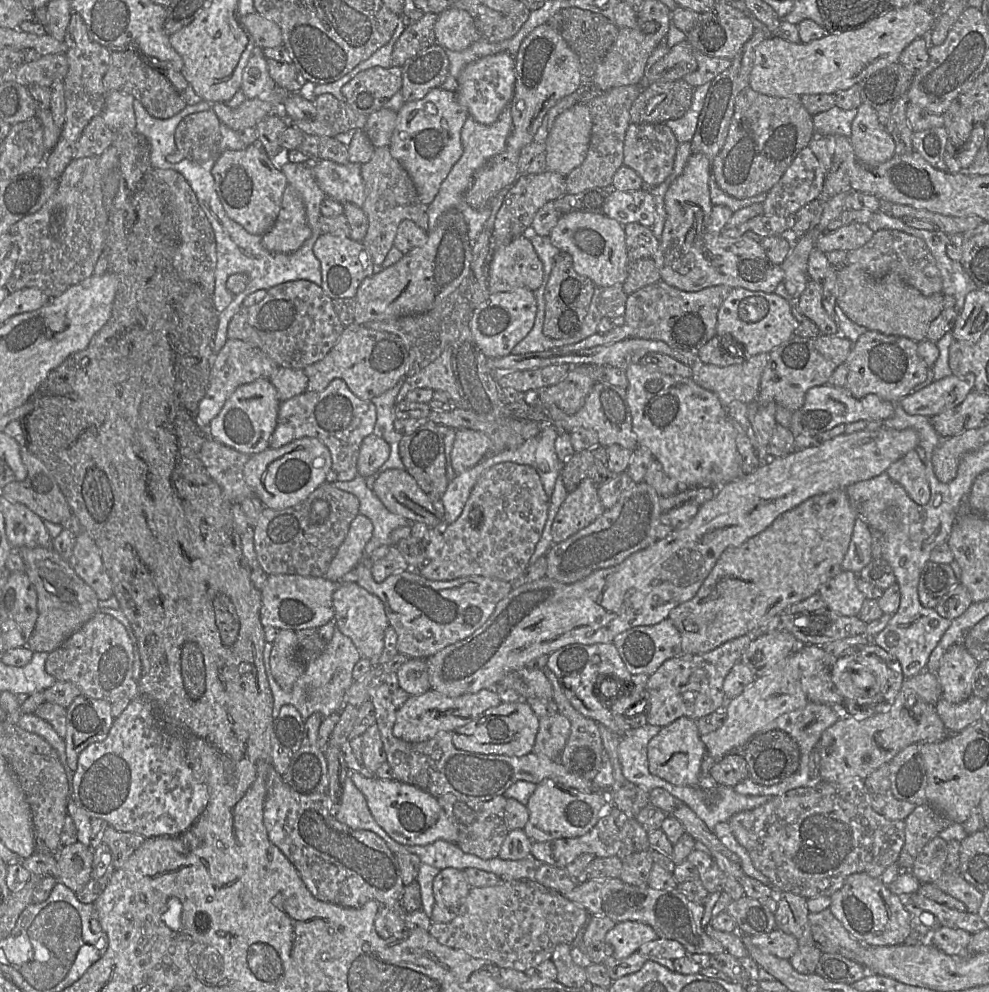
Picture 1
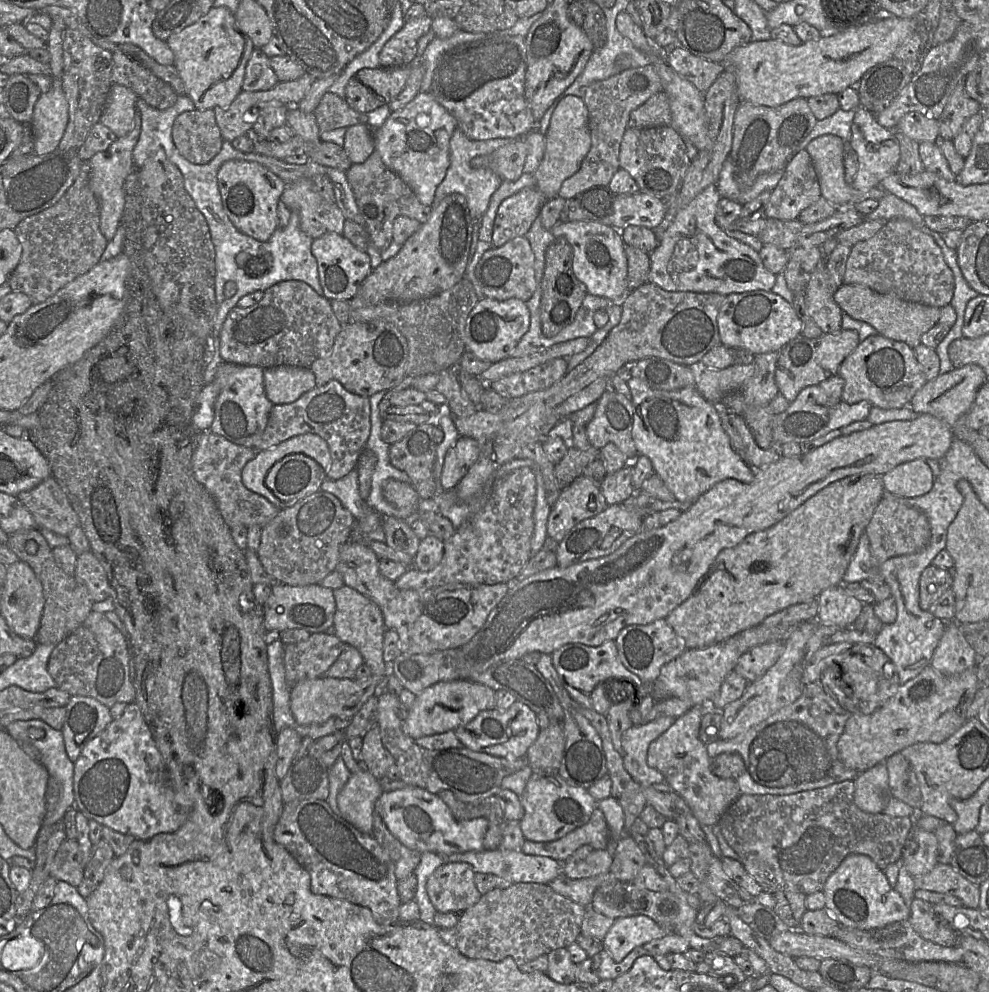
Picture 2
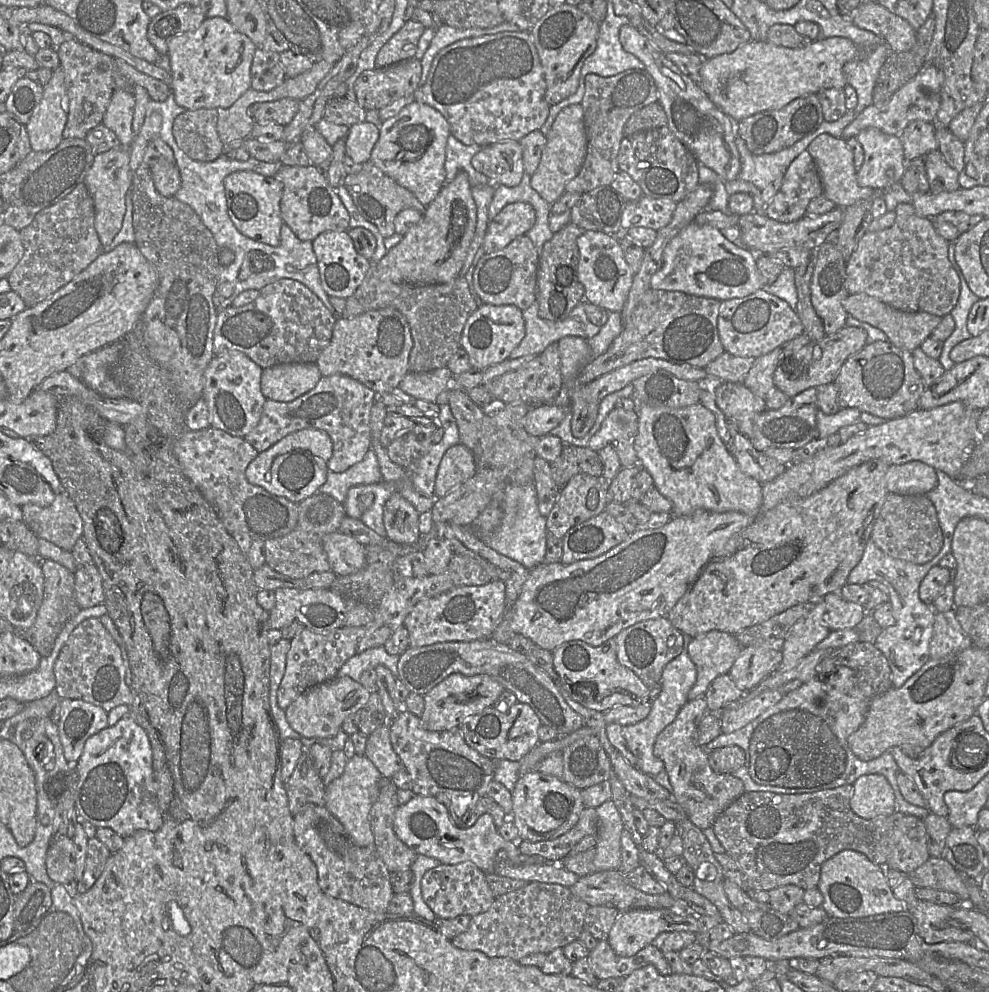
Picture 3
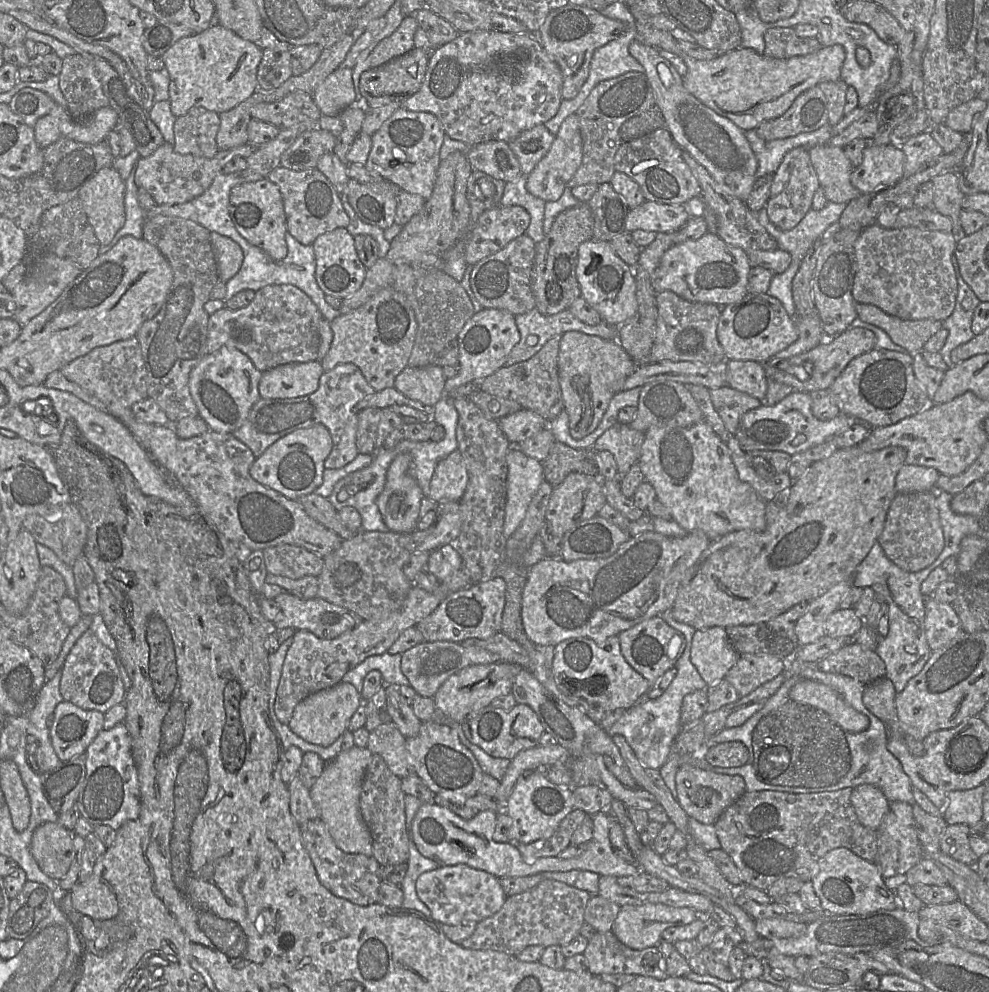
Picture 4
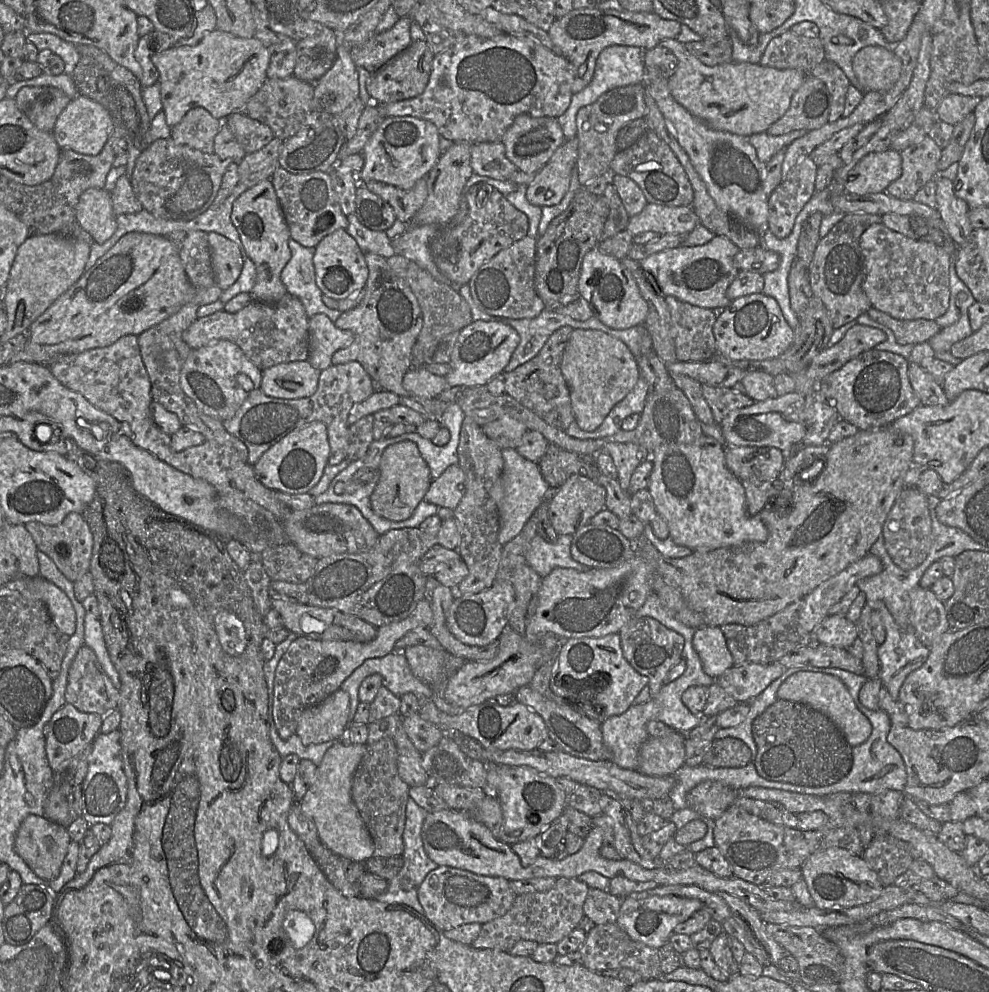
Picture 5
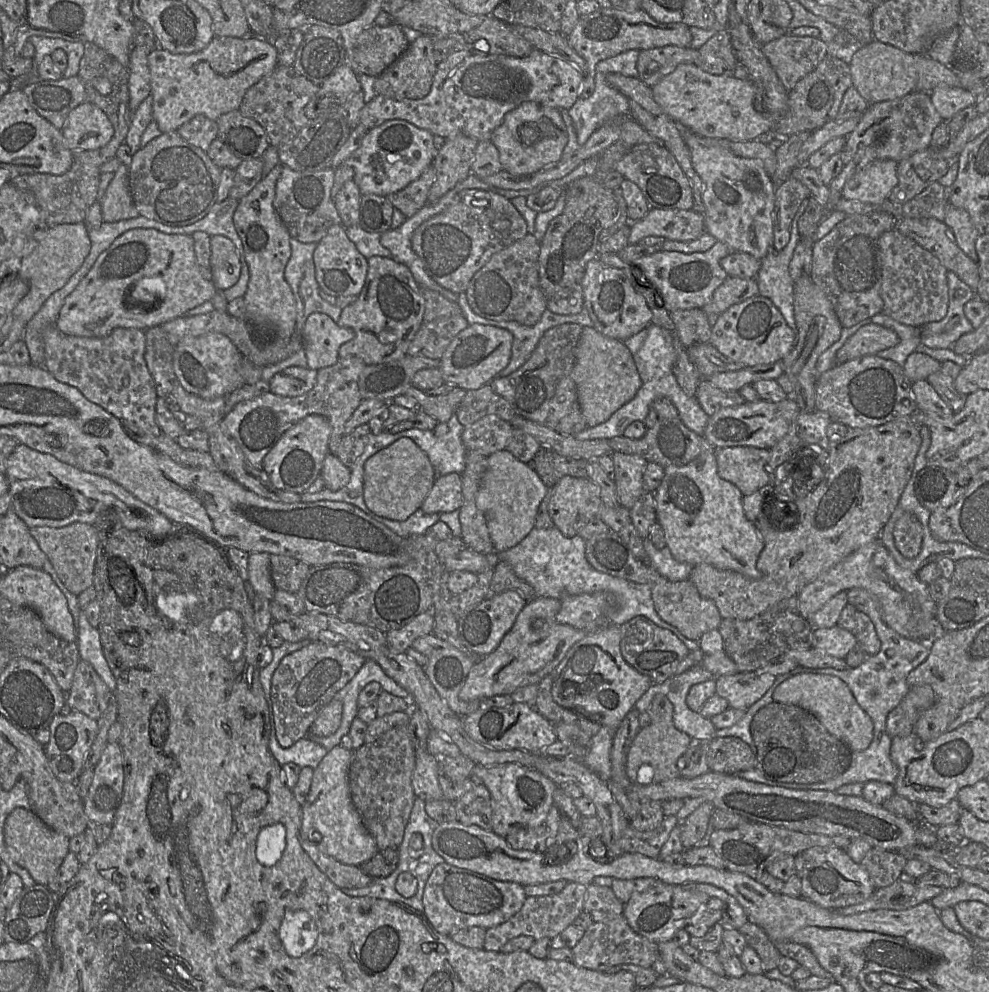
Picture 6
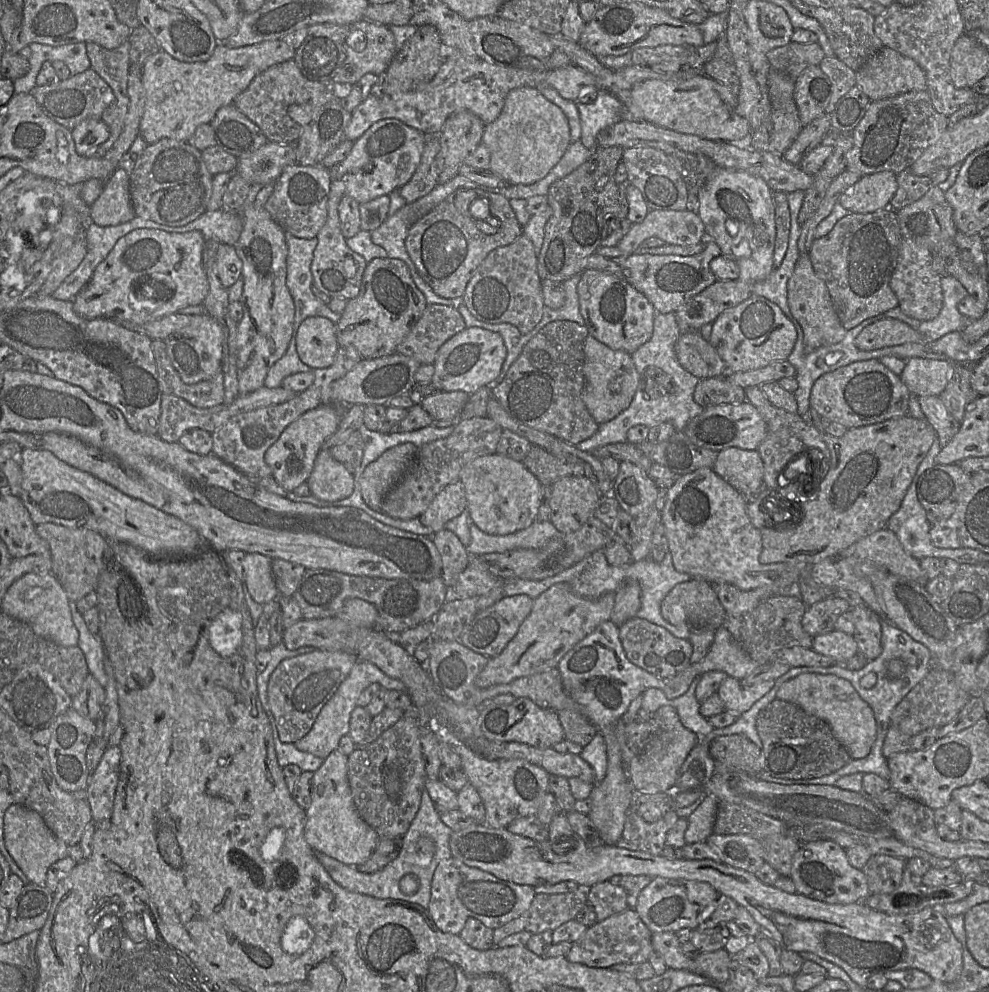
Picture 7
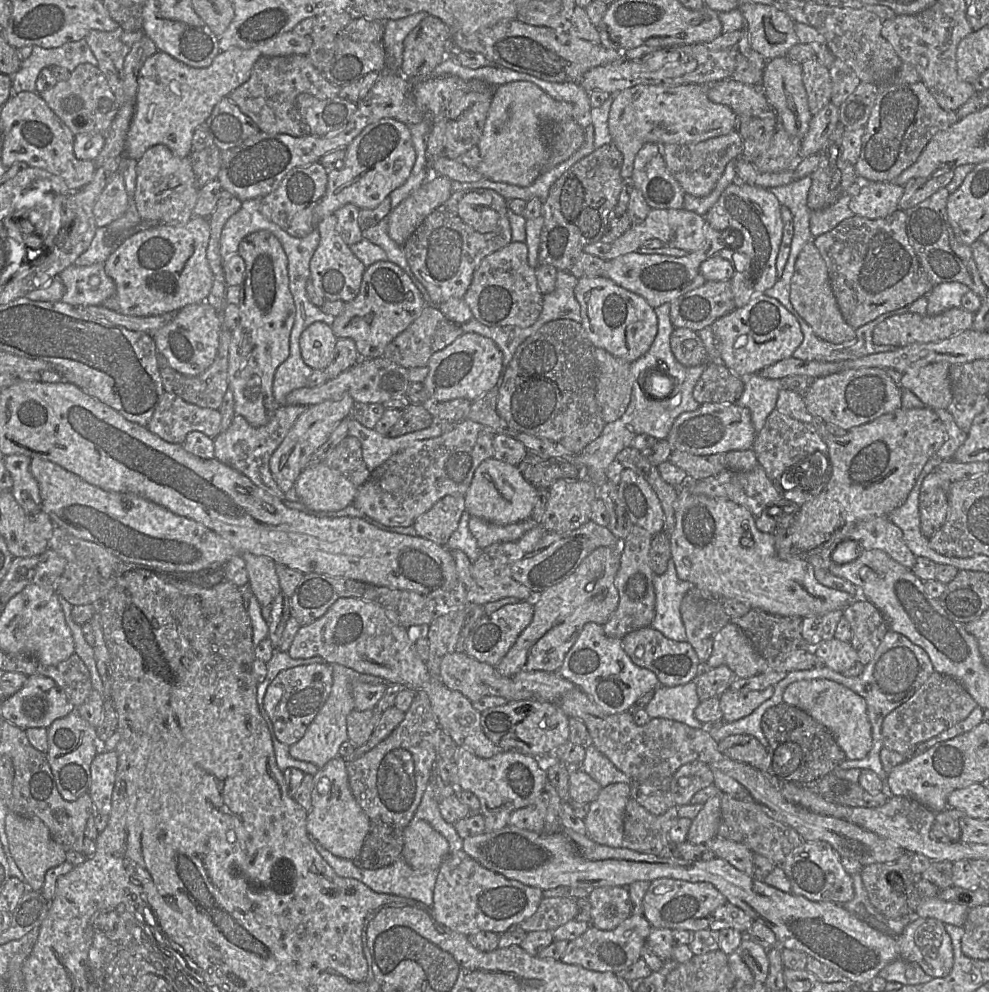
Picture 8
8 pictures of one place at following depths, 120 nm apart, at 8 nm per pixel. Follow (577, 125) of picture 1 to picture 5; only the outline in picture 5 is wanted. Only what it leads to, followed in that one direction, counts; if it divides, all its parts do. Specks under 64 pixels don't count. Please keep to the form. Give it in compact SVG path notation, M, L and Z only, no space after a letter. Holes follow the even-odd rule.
M578 139L566 140L527 185L526 198L532 205L545 207L561 202L567 193L578 159Z

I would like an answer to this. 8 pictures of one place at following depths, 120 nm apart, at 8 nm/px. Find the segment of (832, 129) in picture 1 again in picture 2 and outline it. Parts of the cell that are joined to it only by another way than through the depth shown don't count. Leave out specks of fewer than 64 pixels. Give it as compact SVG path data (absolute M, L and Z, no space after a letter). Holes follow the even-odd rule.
M839 108L833 115L823 120L817 120L811 132L801 141L797 147L797 152L805 149L815 138L832 134L839 136L844 141L849 141L852 136L851 126L857 109L852 108L844 111Z

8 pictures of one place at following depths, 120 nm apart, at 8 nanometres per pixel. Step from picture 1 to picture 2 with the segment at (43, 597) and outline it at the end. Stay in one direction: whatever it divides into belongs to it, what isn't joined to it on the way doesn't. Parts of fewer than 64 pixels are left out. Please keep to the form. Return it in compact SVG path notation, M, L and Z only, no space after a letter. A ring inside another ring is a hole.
M39 528L20 530L10 534L8 548L26 562L41 581L45 605L40 627L36 635L37 644L58 645L77 629L92 611L92 600L86 586L76 576L66 574L55 562L53 549L49 546Z

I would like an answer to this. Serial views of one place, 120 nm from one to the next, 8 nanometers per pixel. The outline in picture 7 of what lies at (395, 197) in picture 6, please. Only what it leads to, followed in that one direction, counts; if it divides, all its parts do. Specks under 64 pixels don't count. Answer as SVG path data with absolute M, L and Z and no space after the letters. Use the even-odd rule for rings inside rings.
M439 135L428 137L418 168L410 181L398 189L407 204L426 196L438 184L437 155L439 151Z

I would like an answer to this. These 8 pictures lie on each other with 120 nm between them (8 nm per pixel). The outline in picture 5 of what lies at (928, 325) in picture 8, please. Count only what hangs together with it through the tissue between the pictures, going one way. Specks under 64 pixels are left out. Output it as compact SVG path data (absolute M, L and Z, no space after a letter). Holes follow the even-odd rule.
M856 324L838 343L826 347L812 359L807 375L821 381L859 354L884 342L886 338L886 334L880 329Z

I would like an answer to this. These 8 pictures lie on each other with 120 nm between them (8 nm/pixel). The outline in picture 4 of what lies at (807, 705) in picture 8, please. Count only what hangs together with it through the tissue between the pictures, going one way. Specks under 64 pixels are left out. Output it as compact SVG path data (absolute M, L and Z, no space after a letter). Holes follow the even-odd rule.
M804 679L795 684L790 692L791 701L812 706L828 714L845 732L859 733L869 727L869 718L848 705L844 699L831 687L809 679Z

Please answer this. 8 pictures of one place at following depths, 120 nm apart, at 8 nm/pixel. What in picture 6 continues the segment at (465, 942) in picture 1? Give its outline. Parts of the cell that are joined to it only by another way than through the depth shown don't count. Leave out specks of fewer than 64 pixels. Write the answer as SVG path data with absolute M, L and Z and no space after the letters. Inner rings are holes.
M568 882L563 890L555 895L527 897L522 908L509 920L486 929L483 948L488 951L502 951L508 941L521 935L531 936L535 940L554 938L573 924L584 910L587 887L585 884Z

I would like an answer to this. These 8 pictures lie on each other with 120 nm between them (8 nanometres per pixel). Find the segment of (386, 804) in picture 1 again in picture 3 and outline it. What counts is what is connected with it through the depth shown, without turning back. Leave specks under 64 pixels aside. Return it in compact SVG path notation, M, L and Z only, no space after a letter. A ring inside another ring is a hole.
M415 795L404 805L399 805L394 816L394 832L397 837L417 855L425 855L439 860L442 864L473 862L485 874L494 873L496 856L500 850L507 854L513 865L542 864L541 856L522 854L517 842L507 841L500 836L489 814L482 814L469 828L458 827L451 819L448 809L434 796Z

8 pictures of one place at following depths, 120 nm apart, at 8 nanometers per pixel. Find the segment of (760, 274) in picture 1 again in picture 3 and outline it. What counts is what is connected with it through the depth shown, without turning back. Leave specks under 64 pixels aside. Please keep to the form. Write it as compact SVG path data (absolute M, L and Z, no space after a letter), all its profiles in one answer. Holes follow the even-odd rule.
M693 221L665 247L662 266L652 275L650 286L654 290L681 291L720 301L743 298L766 287L757 269L756 256L726 239L719 229Z

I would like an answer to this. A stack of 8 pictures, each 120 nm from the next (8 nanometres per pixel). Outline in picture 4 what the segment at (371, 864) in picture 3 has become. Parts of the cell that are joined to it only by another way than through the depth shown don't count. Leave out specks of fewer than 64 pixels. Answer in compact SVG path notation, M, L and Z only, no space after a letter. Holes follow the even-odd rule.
M321 819L310 820L300 825L300 829L303 845L309 853L320 883L326 889L335 896L360 906L377 903L378 890L382 883L381 865L373 856L342 851L335 844L327 826Z

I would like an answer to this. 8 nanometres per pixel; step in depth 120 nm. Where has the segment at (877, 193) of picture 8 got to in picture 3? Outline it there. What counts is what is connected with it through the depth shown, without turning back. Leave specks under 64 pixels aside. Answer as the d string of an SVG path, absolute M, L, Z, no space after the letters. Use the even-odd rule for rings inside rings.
M867 128L855 138L864 151L863 164L857 170L858 185L883 191L899 183L905 170L905 158L898 136Z

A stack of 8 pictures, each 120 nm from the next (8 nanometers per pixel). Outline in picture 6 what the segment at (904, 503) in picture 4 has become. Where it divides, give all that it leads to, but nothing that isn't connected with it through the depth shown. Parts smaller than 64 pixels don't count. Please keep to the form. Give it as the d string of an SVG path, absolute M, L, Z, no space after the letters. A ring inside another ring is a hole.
M904 513L897 520L893 531L894 543L907 559L916 558L922 550L923 527L912 513Z

